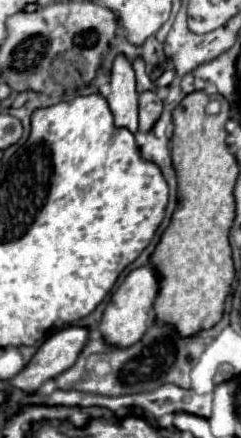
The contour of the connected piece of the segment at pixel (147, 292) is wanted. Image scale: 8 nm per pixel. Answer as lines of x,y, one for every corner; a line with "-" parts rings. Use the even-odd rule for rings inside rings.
151,262
131,270
127,274
127,278
121,282
121,286
113,292
113,296
103,312
103,320
99,324
99,330
107,344
133,346
135,342
139,342
139,338
143,338
143,334
149,328
149,322
153,320
153,300
159,292
159,282
161,282
161,278

